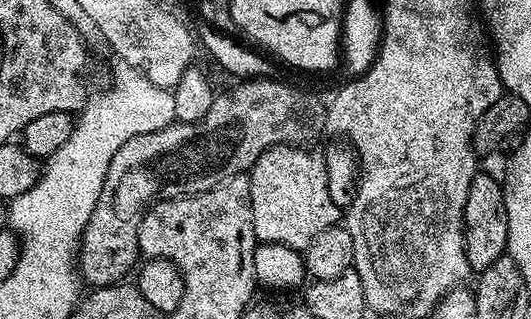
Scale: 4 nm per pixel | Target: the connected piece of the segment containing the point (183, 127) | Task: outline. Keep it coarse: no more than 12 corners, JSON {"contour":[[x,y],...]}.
{"contour":[[270,77],[112,155],[82,233],[90,287],[139,264],[151,205],[310,143],[327,106]]}

